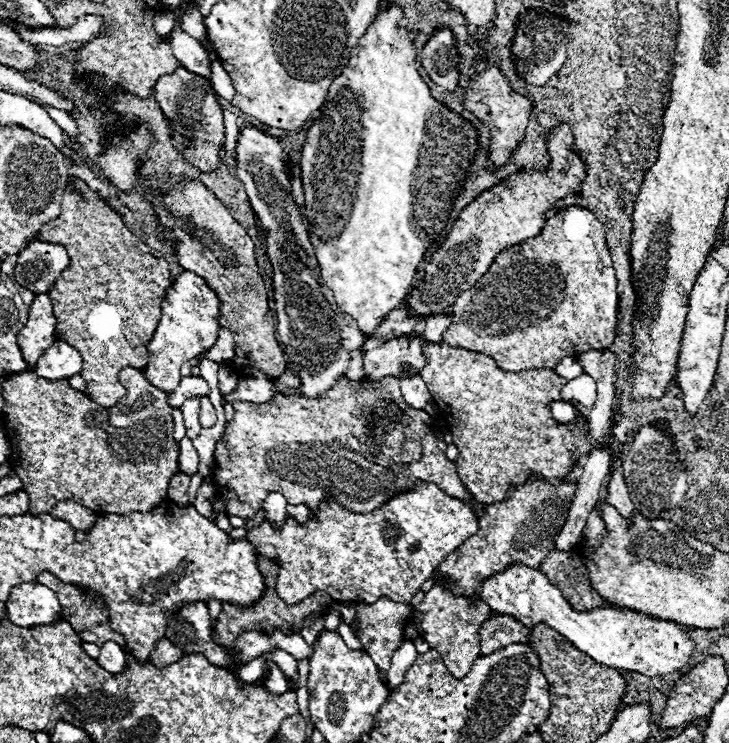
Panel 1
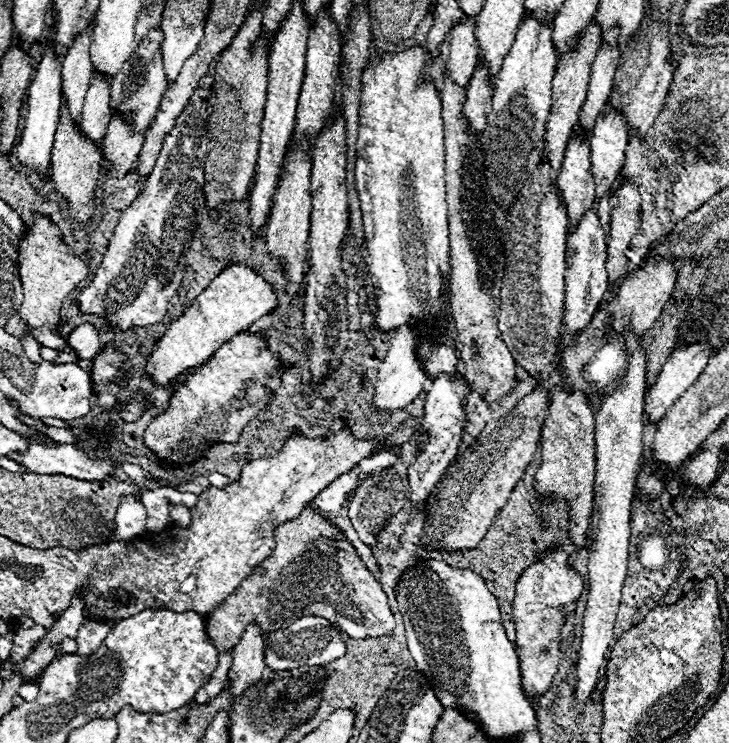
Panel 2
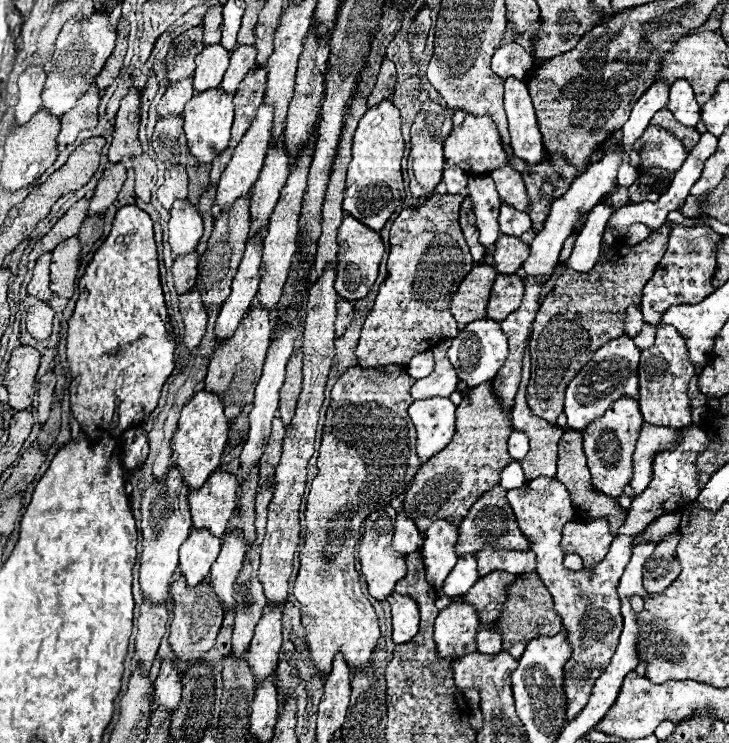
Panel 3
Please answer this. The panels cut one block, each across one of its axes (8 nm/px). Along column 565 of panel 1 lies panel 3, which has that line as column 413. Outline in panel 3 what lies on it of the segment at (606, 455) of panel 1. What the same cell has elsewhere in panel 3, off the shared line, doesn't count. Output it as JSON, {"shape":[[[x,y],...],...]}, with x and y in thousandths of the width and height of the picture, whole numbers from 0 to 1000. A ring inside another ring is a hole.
{"shape":[[[546,689],[543,708],[540,708],[540,724],[538,724],[538,740],[557,748],[557,746],[573,740],[576,735],[579,735],[579,721],[576,721],[573,711],[554,689]]]}

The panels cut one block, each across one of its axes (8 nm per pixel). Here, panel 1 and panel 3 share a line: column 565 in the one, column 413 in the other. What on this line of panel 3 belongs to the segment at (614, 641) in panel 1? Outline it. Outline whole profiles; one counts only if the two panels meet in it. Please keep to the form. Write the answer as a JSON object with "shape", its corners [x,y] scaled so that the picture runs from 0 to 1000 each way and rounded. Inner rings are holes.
{"shape":[[[538,797],[538,840],[540,840],[540,867],[557,867],[562,864],[571,851],[573,851],[573,840],[576,840],[576,821],[571,808],[565,808],[565,802],[557,799],[546,799]]]}

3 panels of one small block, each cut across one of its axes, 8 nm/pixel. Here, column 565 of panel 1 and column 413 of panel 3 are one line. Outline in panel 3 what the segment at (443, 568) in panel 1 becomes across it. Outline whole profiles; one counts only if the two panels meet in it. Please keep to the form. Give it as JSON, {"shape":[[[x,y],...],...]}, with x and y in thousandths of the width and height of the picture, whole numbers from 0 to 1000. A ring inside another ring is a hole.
{"shape":[[[664,514],[647,522],[626,552],[626,584],[620,595],[582,622],[557,659],[554,689],[571,705],[579,721],[598,700],[612,700],[628,708],[642,692],[645,681],[675,654],[686,651],[686,635],[702,622],[694,600],[700,584],[700,560],[689,552],[683,536],[675,530],[675,517]]]}

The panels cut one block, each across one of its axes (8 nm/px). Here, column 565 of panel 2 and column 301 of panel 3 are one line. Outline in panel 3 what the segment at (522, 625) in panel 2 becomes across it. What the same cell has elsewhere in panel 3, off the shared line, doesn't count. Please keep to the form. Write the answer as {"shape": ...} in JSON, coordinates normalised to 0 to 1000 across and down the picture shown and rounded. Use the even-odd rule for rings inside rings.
{"shape":[[[549,490],[508,498],[486,493],[477,495],[455,522],[455,541],[447,555],[444,590],[436,614],[436,641],[431,643],[420,673],[420,727],[412,740],[412,767],[403,783],[403,802],[414,816],[414,843],[420,851],[425,888],[439,913],[450,910],[461,880],[475,886],[483,904],[505,902],[510,878],[521,859],[516,824],[494,794],[486,762],[486,735],[494,724],[497,700],[508,689],[527,684],[540,670],[554,665],[579,627],[579,619],[571,611],[571,576],[560,560],[560,546],[568,541],[562,533],[568,514],[571,511],[560,506],[557,495]]]}

